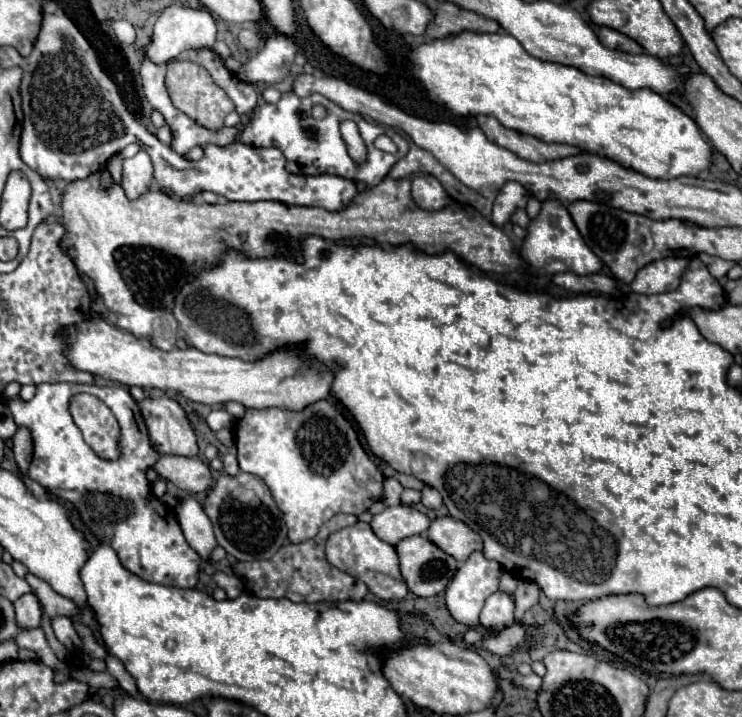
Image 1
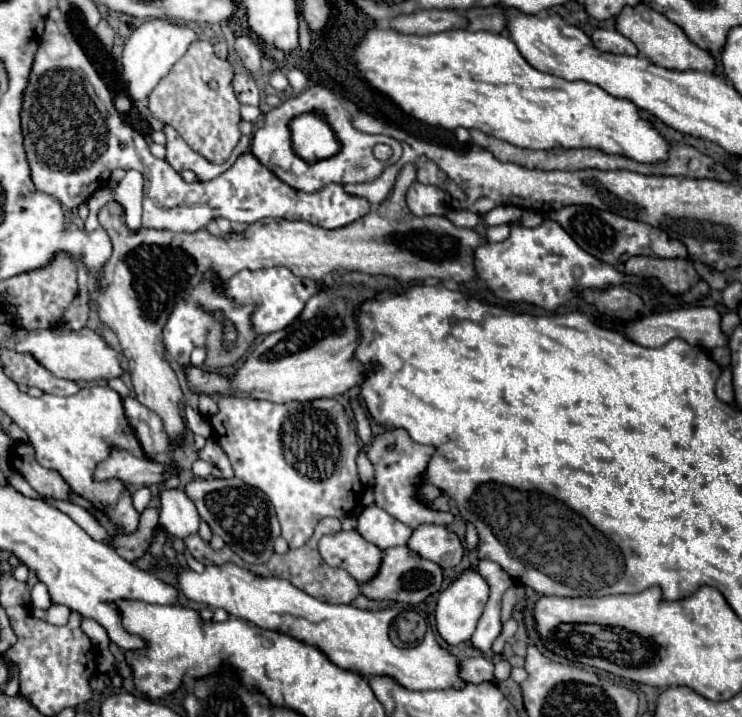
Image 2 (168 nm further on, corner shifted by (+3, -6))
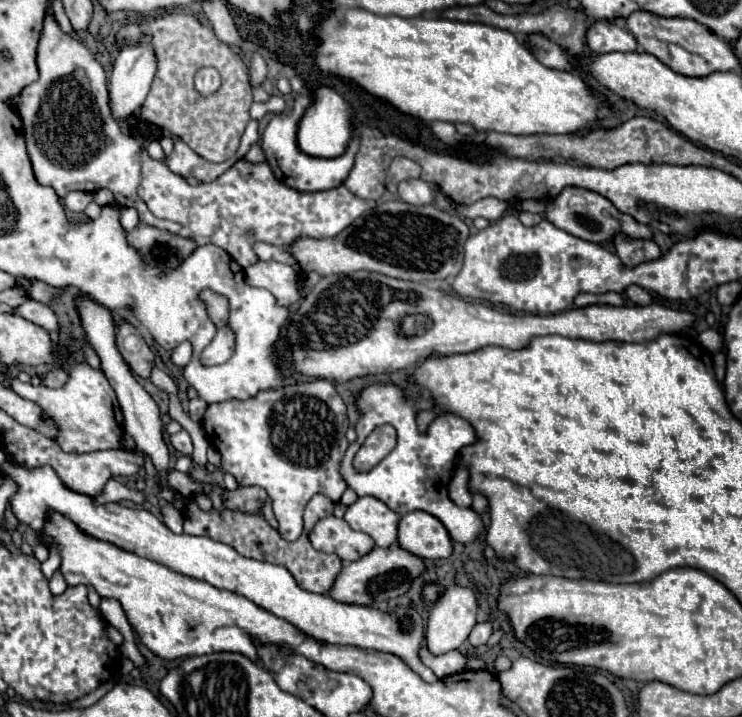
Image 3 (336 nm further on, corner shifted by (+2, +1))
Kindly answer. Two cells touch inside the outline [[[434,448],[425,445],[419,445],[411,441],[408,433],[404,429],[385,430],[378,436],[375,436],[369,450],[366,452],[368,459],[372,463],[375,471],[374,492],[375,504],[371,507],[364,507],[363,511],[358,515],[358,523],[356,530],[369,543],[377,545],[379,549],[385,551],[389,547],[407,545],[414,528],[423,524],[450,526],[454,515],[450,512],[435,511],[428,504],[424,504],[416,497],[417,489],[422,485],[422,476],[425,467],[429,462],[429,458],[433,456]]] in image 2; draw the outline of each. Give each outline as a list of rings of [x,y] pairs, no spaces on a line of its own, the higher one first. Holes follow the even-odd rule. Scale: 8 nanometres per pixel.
[[[404,429],[385,430],[375,436],[366,452],[375,471],[375,504],[390,515],[409,525],[411,528],[423,524],[450,526],[454,515],[450,512],[435,511],[416,497],[417,489],[422,485],[422,476],[434,448],[419,445],[411,441]]]
[[[373,504],[372,507],[364,507],[358,515],[356,530],[366,541],[385,551],[389,547],[407,545],[414,528]]]

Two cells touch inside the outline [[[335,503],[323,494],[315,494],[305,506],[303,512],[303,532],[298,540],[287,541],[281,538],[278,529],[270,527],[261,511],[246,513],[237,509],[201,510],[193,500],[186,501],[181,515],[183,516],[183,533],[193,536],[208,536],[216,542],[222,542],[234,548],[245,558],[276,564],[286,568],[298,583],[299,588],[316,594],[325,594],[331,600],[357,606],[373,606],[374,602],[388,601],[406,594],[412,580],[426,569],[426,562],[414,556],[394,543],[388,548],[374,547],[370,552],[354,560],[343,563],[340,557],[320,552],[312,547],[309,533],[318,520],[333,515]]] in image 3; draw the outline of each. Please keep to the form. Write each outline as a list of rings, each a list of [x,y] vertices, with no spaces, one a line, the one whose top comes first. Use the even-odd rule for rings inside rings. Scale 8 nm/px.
[[[315,494],[308,501],[303,512],[302,535],[298,537],[298,540],[287,541],[281,538],[278,529],[270,527],[261,511],[246,513],[224,507],[222,510],[212,508],[212,510],[205,512],[199,508],[196,502],[188,500],[183,511],[181,511],[183,533],[193,536],[208,536],[216,542],[222,542],[222,544],[234,548],[235,552],[245,556],[245,558],[283,566],[294,577],[299,588],[308,592],[327,595],[336,575],[342,569],[343,560],[334,554],[315,550],[310,542],[309,533],[318,520],[333,515],[334,507],[335,503],[330,498],[323,494]]]
[[[397,543],[388,548],[374,547],[362,558],[343,563],[327,595],[336,602],[371,607],[374,602],[388,601],[406,594],[412,580],[425,572],[426,566],[425,560],[404,550]]]

